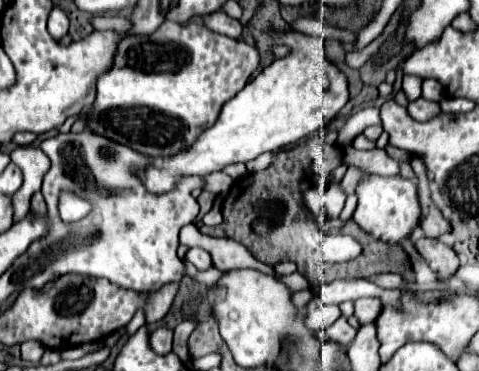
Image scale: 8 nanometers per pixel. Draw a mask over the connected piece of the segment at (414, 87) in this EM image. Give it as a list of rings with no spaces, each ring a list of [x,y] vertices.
[[[404,76],[402,90],[404,90],[404,94],[406,94],[408,102],[418,100],[418,96],[420,96],[420,84],[422,84],[422,80],[420,80],[420,78],[416,78],[416,76]]]

